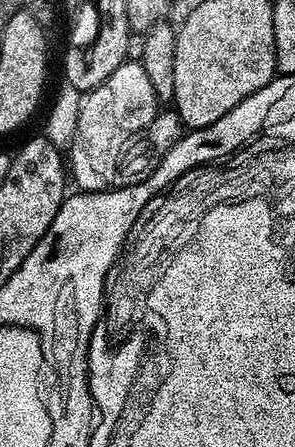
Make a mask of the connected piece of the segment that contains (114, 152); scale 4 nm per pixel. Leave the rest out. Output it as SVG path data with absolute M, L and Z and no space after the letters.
M127 60L116 66L103 84L85 93L79 102L79 121L76 122L74 139L68 144L68 172L73 187L83 192L107 191L109 180L115 179L119 169L122 145L132 138L132 134L145 132L159 111L156 90L152 90L152 82L148 82L144 66L136 60Z

